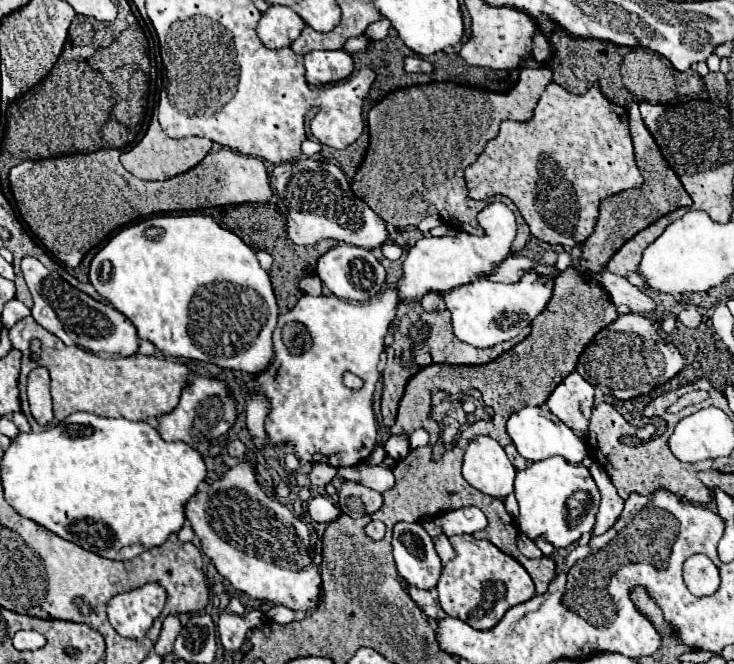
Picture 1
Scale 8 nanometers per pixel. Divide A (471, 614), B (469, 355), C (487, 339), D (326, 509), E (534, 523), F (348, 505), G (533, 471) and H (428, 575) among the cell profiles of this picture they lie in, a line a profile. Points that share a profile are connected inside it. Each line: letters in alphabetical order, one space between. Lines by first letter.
A
B
C
D
E G
F
H

